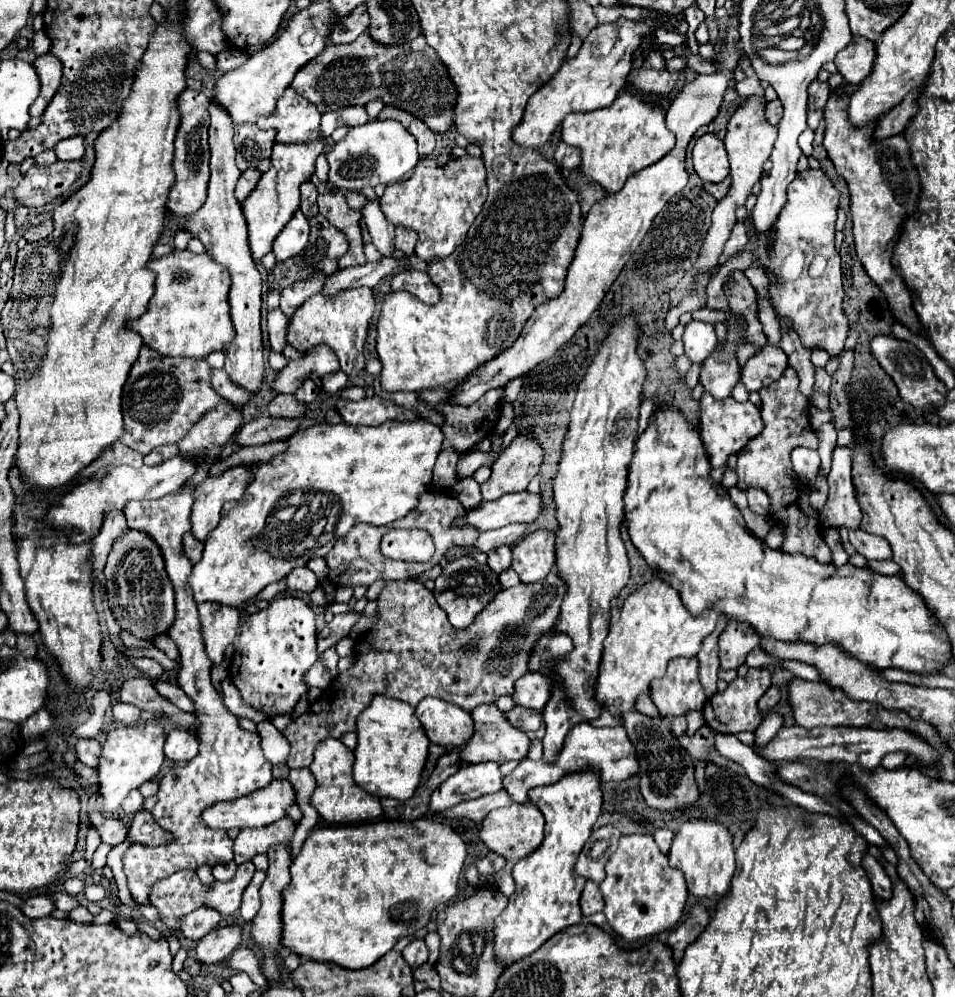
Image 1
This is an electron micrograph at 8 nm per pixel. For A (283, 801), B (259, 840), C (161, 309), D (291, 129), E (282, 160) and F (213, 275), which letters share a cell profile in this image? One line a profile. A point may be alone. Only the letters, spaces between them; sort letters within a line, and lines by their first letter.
A
B
C F
D
E

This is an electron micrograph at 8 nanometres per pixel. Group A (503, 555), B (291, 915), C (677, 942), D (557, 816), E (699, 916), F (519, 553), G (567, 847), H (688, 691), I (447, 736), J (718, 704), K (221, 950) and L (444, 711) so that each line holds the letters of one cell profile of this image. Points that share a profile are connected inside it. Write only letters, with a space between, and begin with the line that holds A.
A
B
C E
D G
F
H
I L
J
K

